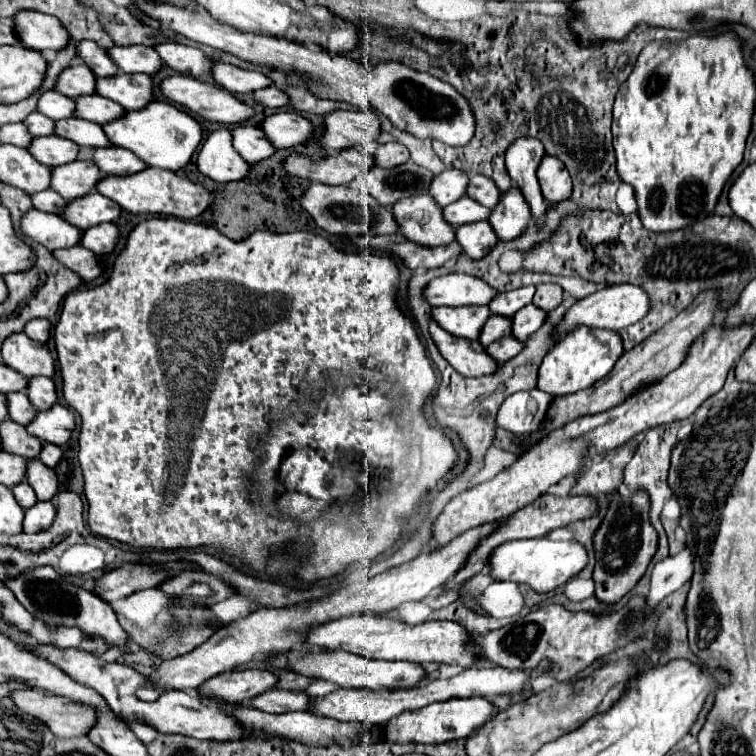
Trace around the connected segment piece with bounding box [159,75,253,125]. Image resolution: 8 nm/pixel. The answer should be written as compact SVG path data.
M189 75L167 77L167 79L163 79L159 89L161 89L161 95L167 101L171 101L175 105L181 105L181 107L187 107L191 113L195 113L195 115L199 115L199 117L203 117L207 121L235 125L235 123L241 123L241 121L245 121L245 119L249 119L253 115L253 109L247 107L245 103L241 103L239 99L235 99L229 91L223 91L221 87L209 85L209 83L199 81L195 77L189 77Z

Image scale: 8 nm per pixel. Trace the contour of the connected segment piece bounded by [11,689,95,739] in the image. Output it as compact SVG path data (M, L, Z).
M17 689L11 693L13 703L27 715L43 721L55 737L85 735L95 723L95 709L63 697L47 697L35 689Z

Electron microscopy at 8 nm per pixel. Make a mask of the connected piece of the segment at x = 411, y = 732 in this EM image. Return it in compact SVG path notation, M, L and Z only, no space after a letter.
M469 697L469 699L449 699L431 703L427 707L421 707L419 711L403 713L395 719L391 719L391 743L445 743L453 739L461 739L471 735L475 729L479 729L485 721L489 721L495 715L495 707L485 697Z

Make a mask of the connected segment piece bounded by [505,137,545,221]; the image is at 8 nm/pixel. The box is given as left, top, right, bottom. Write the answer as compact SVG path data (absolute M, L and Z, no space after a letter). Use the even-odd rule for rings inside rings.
M517 137L505 151L507 173L513 185L517 185L523 195L527 195L531 213L537 221L541 221L545 213L545 199L535 177L535 167L539 165L539 159L543 159L543 155L545 149L535 137Z

